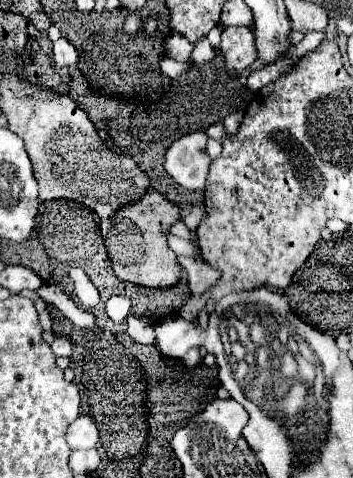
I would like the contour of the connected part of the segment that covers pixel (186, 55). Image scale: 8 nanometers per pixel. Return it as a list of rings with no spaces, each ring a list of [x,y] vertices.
[[[172,31],[164,40],[163,47],[167,55],[175,61],[191,61],[193,45],[187,41],[187,38],[178,32]]]

